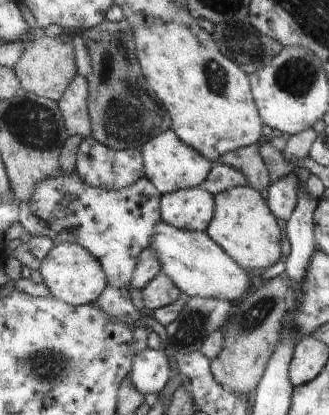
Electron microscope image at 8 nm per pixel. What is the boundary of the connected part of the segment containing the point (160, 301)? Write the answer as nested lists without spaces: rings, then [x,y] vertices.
[[[163,272],[153,277],[142,288],[144,306],[153,311],[177,301],[181,294],[179,286]]]

